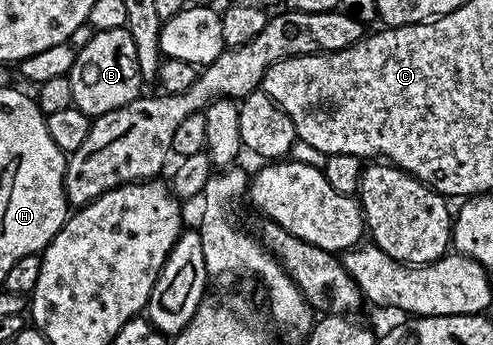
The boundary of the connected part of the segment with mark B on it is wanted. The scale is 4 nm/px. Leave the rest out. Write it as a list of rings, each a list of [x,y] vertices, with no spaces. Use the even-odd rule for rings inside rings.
[[[126,27],[95,32],[83,49],[75,51],[74,65],[69,77],[73,107],[79,108],[85,116],[91,118],[103,116],[139,99],[144,81],[140,74],[140,62],[136,58],[136,42],[132,42],[132,34]]]

